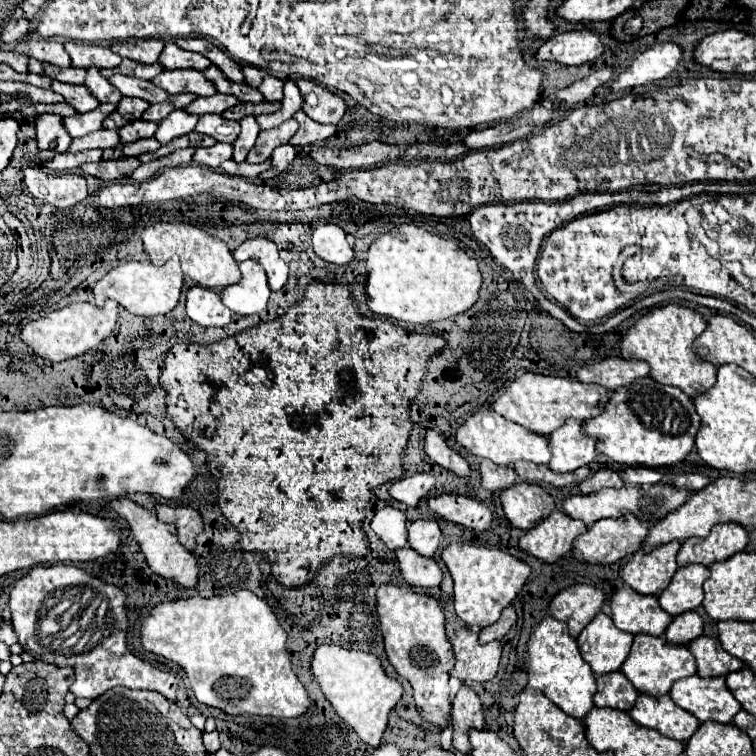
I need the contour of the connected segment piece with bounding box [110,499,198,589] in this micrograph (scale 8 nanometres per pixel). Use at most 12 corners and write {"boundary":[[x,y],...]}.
{"boundary":[[130,499],[112,501],[148,567],[180,587],[198,585],[196,557],[174,525]]}

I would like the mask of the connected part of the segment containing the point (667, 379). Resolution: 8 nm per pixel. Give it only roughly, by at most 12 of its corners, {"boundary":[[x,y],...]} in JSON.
{"boundary":[[656,307],[624,335],[622,357],[694,399],[716,367],[692,351],[702,315]]}

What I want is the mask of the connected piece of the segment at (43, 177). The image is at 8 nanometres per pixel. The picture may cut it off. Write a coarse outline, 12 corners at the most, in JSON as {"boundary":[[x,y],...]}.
{"boundary":[[26,169],[32,197],[60,209],[88,197],[86,179]]}

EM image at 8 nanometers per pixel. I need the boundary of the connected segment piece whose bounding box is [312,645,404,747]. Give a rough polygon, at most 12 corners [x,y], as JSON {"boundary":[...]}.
{"boundary":[[316,649],[336,713],[378,747],[404,691],[376,655]]}

